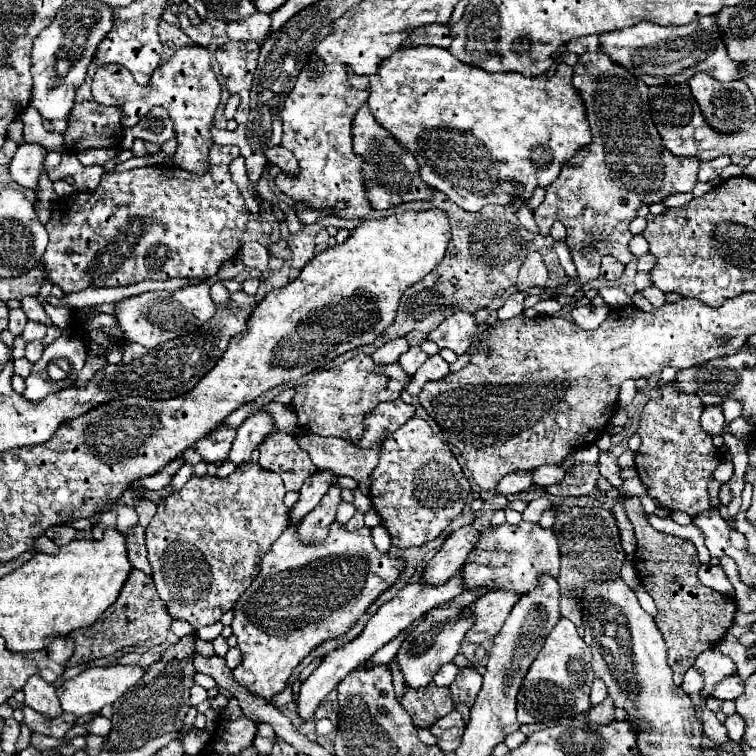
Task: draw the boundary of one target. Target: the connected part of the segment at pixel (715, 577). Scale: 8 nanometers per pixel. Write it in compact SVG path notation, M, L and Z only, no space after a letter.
M719 565L701 566L699 568L699 580L703 580L705 586L723 594L734 593L731 583Z

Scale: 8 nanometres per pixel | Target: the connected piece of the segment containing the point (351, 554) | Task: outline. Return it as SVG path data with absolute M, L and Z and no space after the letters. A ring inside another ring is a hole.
M299 522L291 524L263 556L261 572L253 584L241 594L233 612L233 634L239 640L239 650L243 652L243 662L233 670L235 680L245 686L251 694L271 700L287 686L289 676L323 642L345 634L367 610L369 606L395 584L399 574L405 570L405 558L395 554L383 554L375 548L371 530L363 526L361 530L347 532L339 522L333 522L329 536L319 542L303 542L297 534Z

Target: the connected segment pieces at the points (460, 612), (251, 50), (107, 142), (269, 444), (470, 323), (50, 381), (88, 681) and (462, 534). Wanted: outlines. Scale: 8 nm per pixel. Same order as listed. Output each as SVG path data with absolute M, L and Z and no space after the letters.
M459 606L429 610L427 616L419 622L419 626L415 626L411 630L409 638L403 642L403 646L399 648L399 652L395 656L403 670L405 682L411 688L425 688L433 680L437 670L457 656L459 646L467 634L467 630L473 626L473 622L475 622L475 618L465 616L465 608L459 608Z
M227 42L215 52L227 90L241 94L241 104L235 114L238 124L246 123L250 112L250 91L260 48L255 42Z
M91 80L85 82L77 96L75 106L69 114L69 128L65 132L65 146L71 152L79 152L85 148L119 148L123 140L123 126L121 126L121 108L117 106L101 106L91 96Z
M273 430L261 442L259 466L277 472L283 478L286 490L295 492L300 491L304 480L317 471L309 454L299 448L295 436L283 430Z
M455 312L429 334L429 340L433 340L439 348L449 348L457 356L461 356L473 346L479 330L481 328L475 322L475 316L467 312Z
M71 328L63 330L63 334L61 334L57 340L53 340L51 344L45 346L43 358L39 358L39 360L33 364L33 372L31 372L31 376L25 380L27 388L25 388L23 396L25 396L27 400L37 402L37 400L45 398L45 396L51 394L51 392L59 392L59 390L67 388L67 386L71 386L71 384L77 380L77 374L81 372L81 368L83 368L83 364L85 364L85 358L87 358L87 348L85 348L85 352L83 352L83 348L85 348L85 346L83 346L81 336L77 336Z
M113 664L105 668L87 668L79 676L67 680L63 686L57 688L61 708L63 712L73 712L75 716L99 714L103 706L113 704L119 696L123 696L123 692L135 686L143 678L143 672L145 672L143 666L123 666L123 664Z
M463 526L455 532L451 532L443 546L437 550L433 560L429 562L421 582L429 584L443 584L447 582L467 560L469 552L475 548L479 540L479 530L473 526Z

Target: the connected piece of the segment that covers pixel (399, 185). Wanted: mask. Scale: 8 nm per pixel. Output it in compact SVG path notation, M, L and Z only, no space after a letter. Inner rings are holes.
M363 104L359 112L355 112L351 132L353 148L357 156L363 158L363 182L367 184L367 200L373 210L387 210L415 200L431 200L433 190L419 178L419 164L413 154L405 152L391 136L391 132L385 132L385 128L377 124L367 104Z

